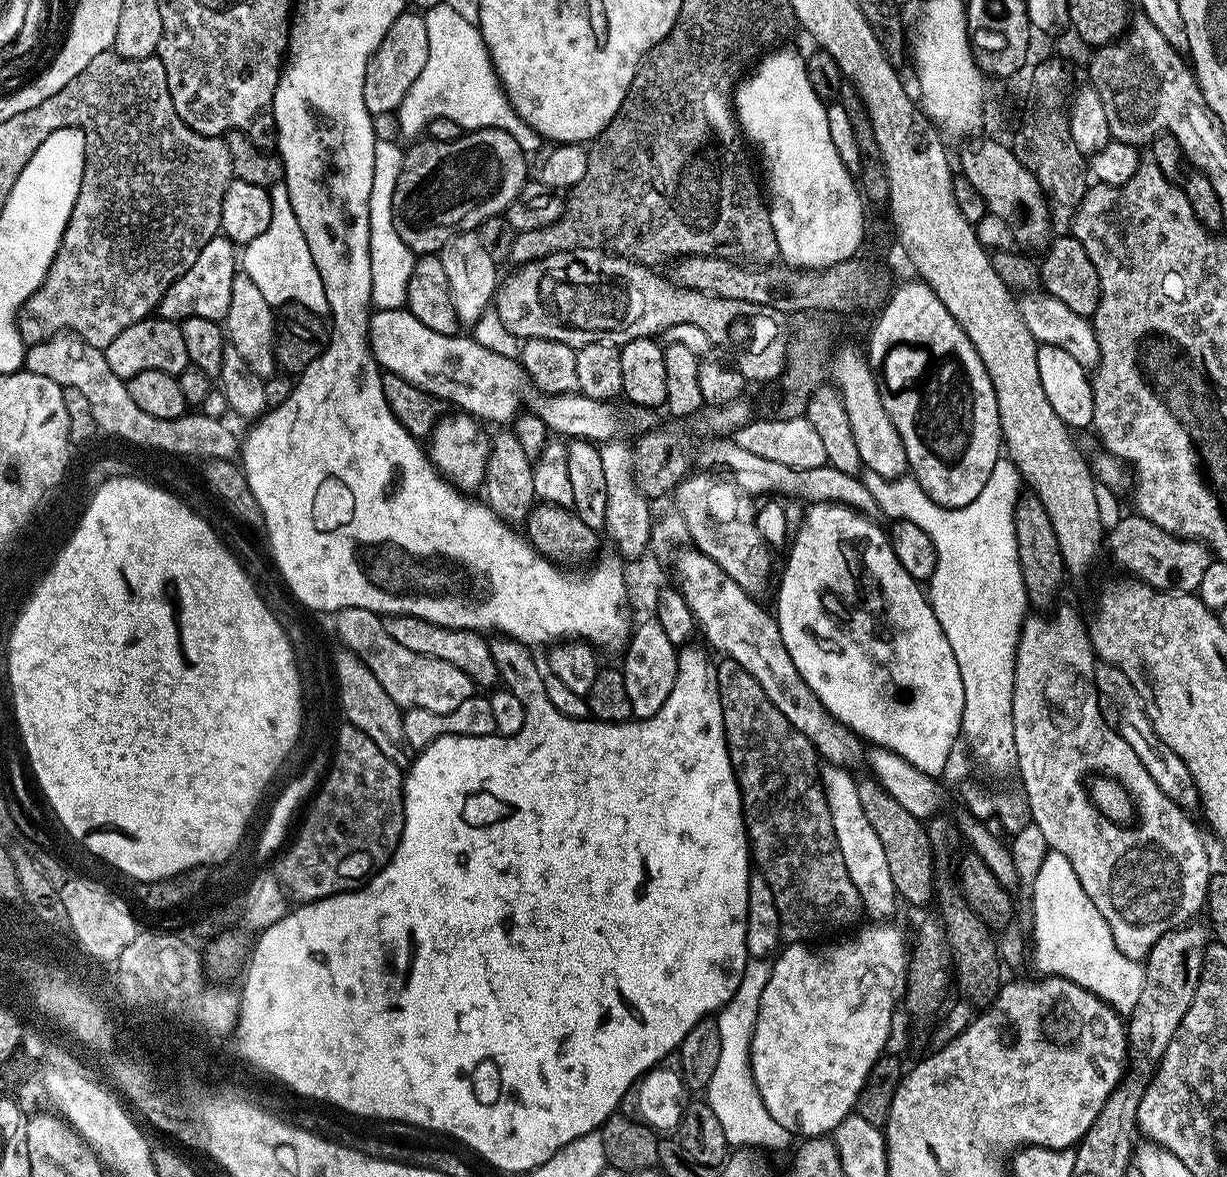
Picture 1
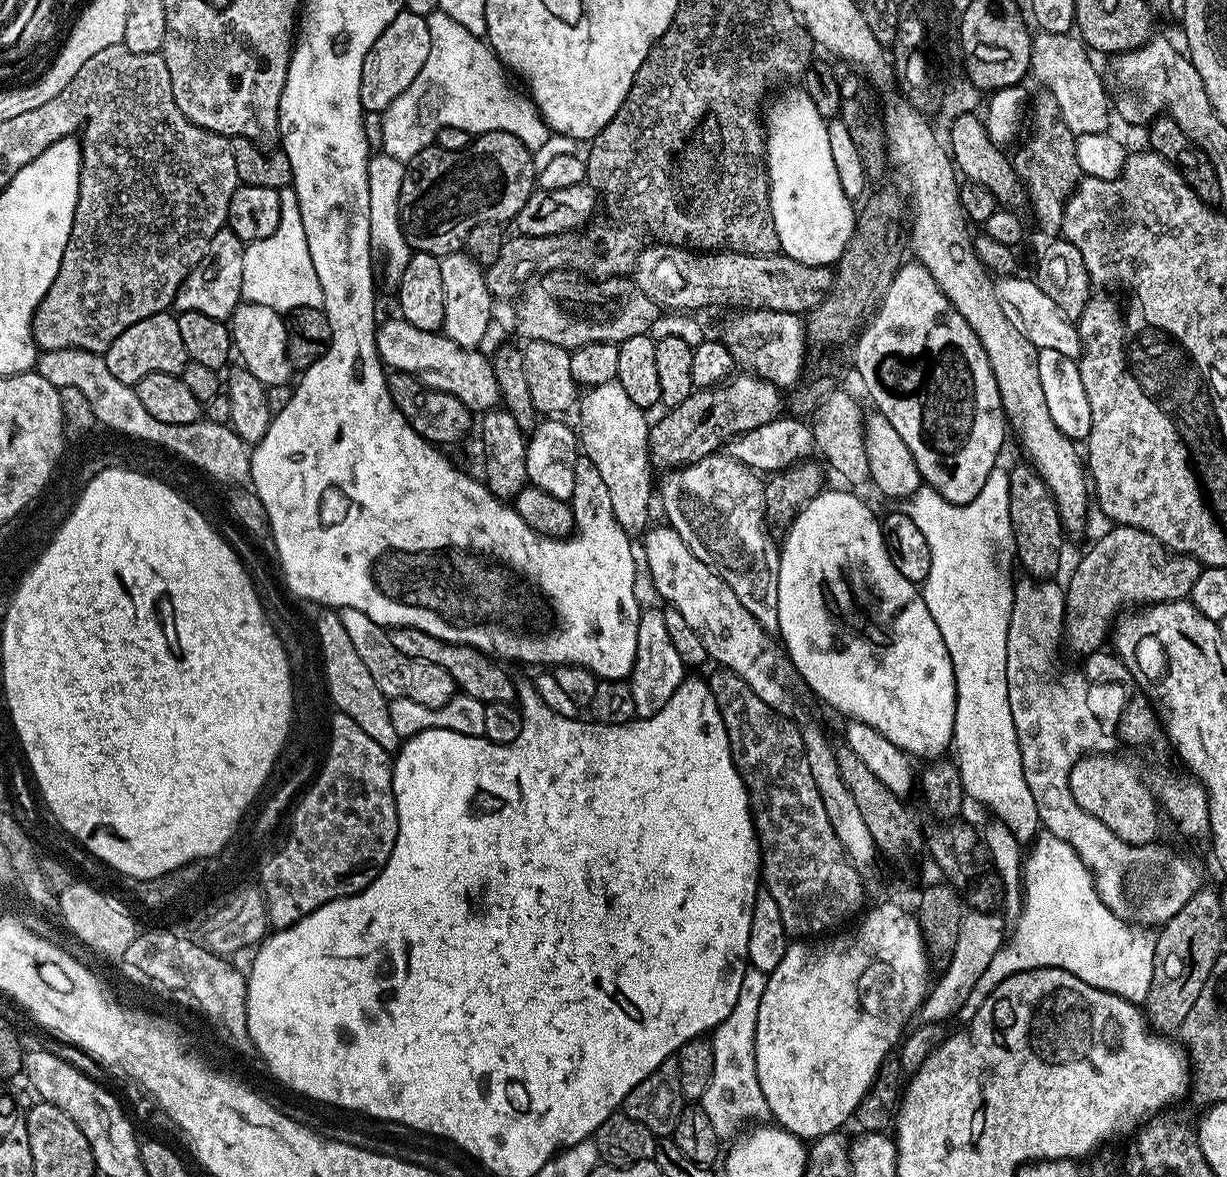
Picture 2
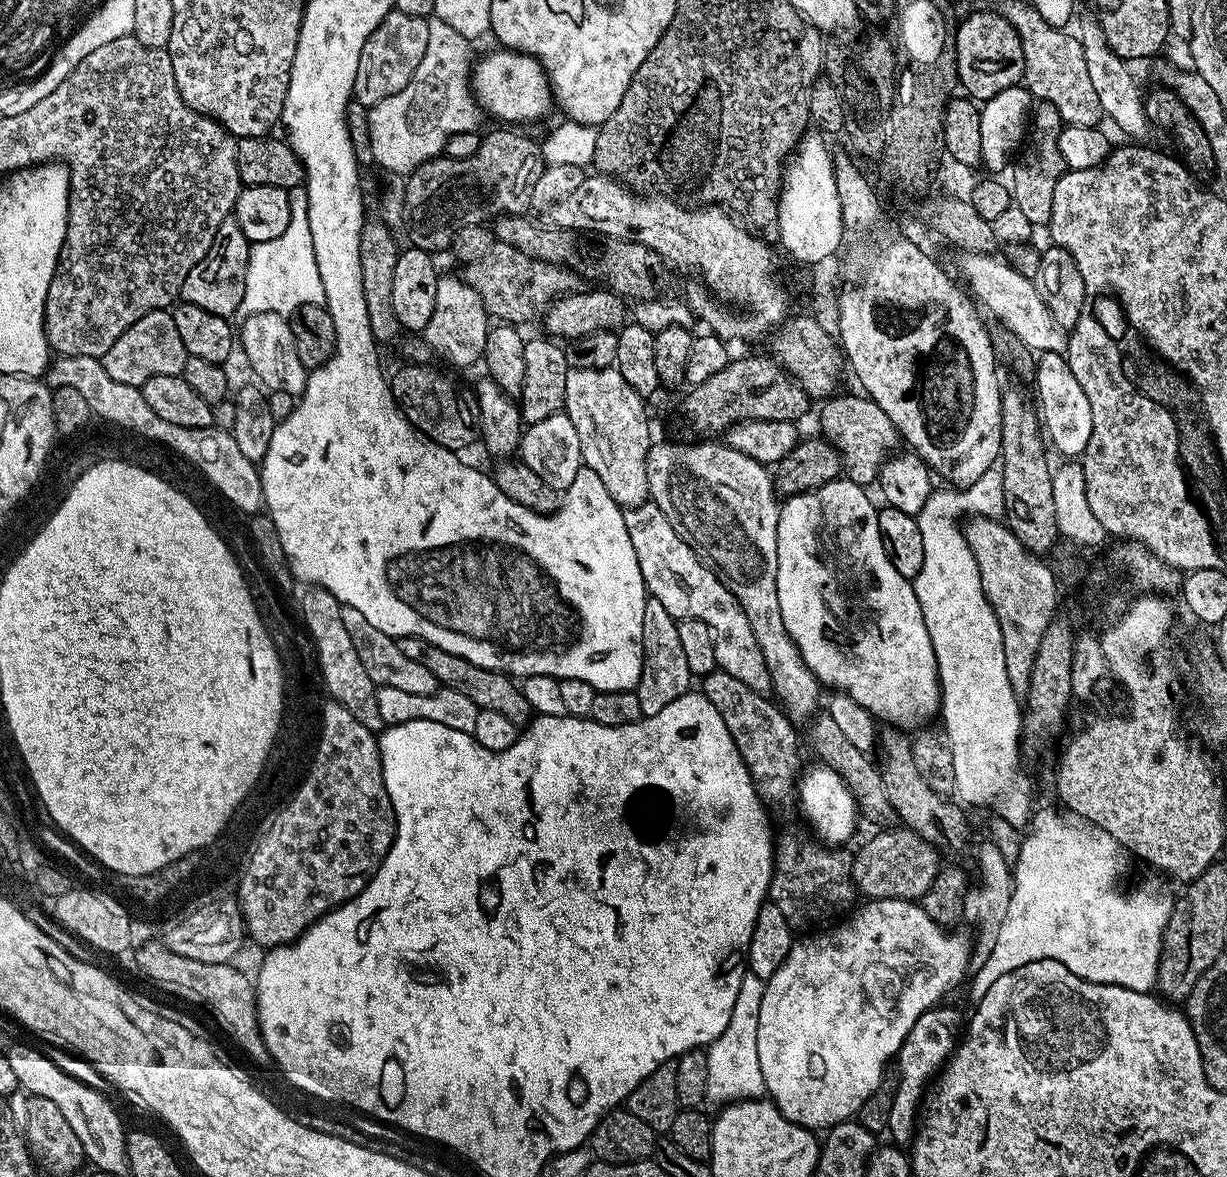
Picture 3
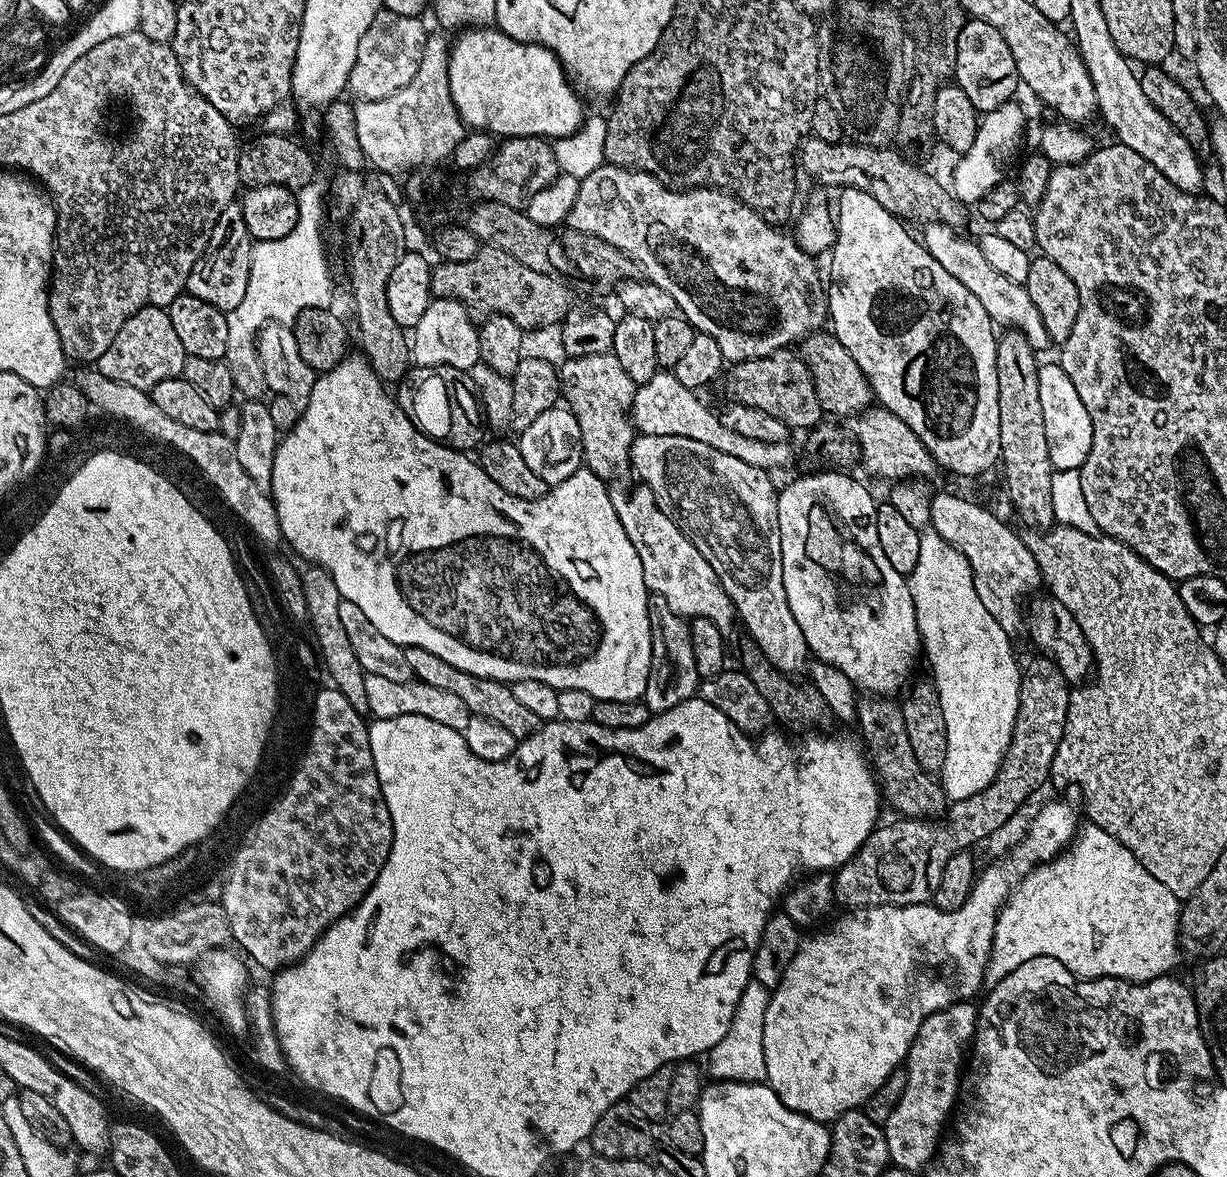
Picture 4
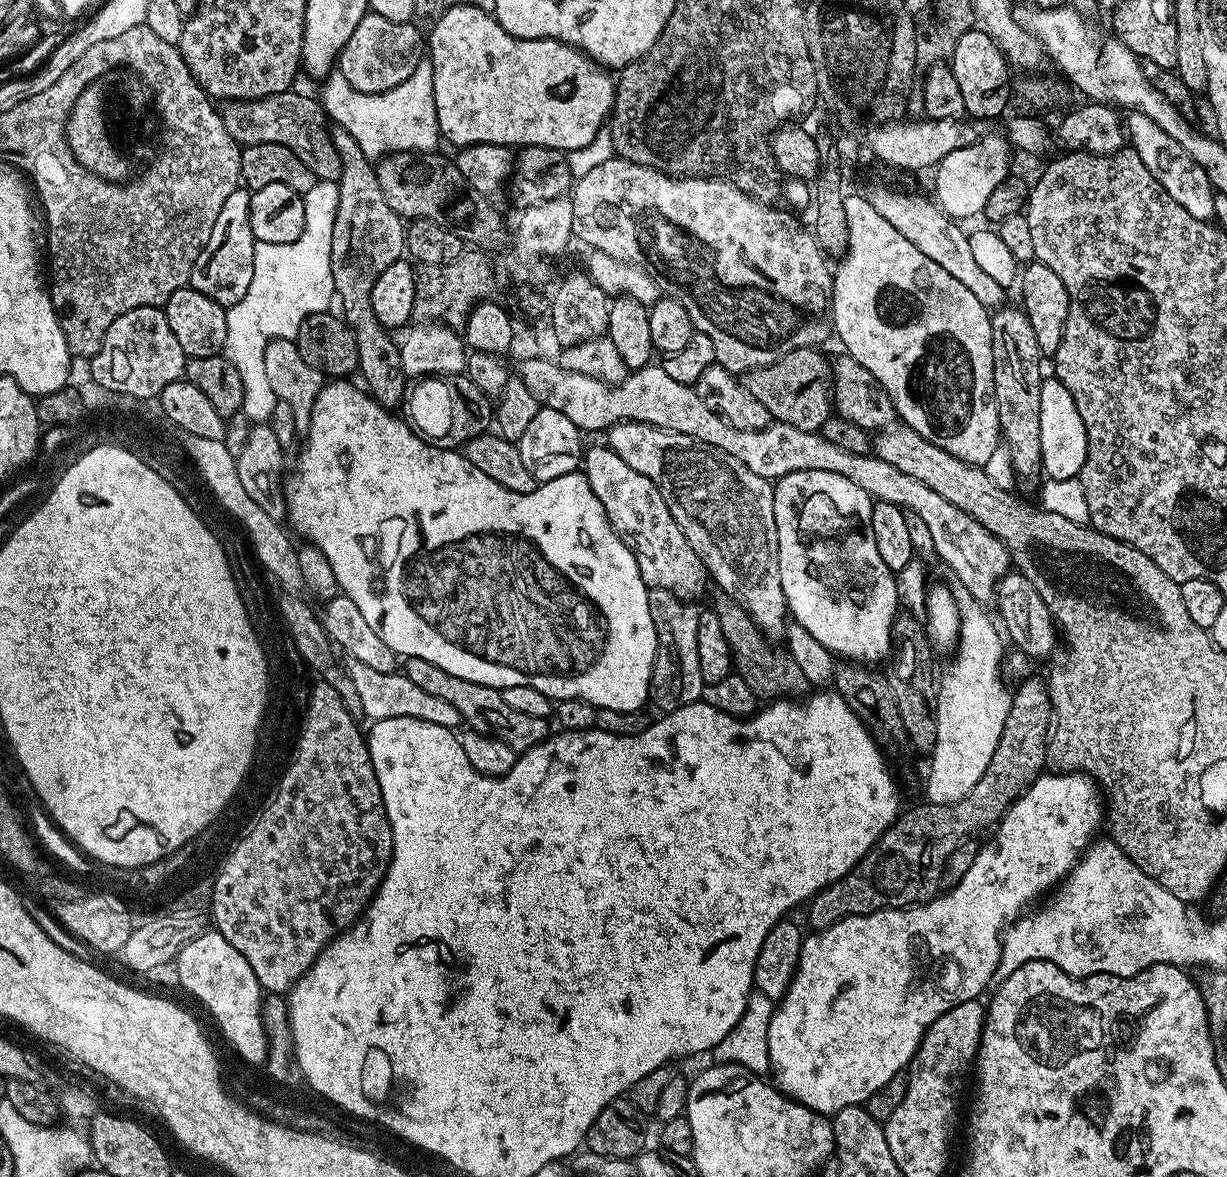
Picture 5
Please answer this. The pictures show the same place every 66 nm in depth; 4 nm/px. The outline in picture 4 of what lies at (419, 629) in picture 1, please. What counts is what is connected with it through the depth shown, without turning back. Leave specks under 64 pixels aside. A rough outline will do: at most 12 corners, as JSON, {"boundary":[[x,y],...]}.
{"boundary":[[418,646],[404,648],[413,677],[462,698],[472,715],[517,741],[540,728],[503,680],[478,678]]}

